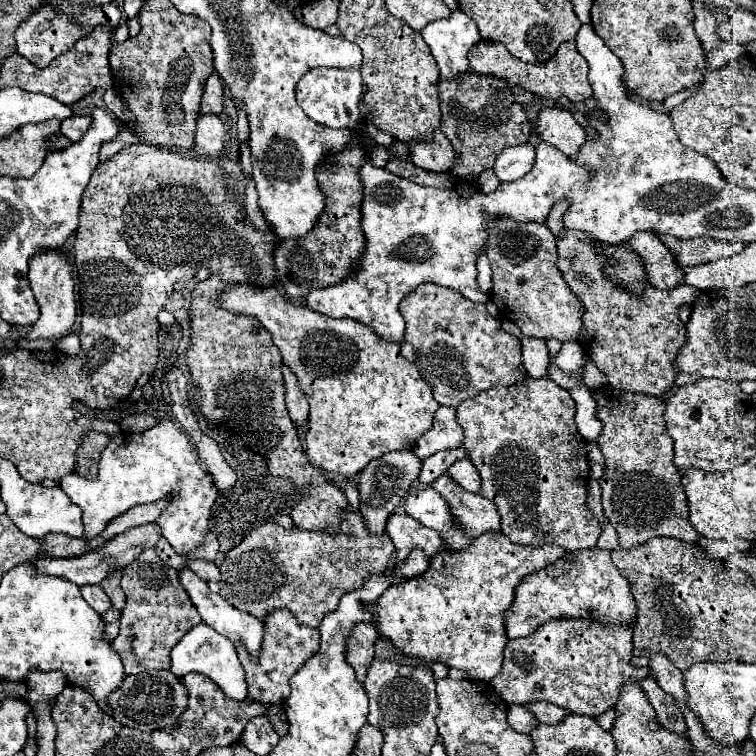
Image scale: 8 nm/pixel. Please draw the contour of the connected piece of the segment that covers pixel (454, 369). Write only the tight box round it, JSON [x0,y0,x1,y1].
[400,283,528,407]

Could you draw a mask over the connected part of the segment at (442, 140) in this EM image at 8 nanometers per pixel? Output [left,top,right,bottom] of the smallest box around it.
[410,131,454,173]

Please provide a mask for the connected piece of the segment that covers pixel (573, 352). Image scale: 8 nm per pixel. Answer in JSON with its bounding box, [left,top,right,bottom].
[552,341,584,377]

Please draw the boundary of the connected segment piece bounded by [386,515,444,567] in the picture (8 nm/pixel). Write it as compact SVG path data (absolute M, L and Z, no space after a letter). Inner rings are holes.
M390 515L388 523L386 523L386 535L392 539L392 543L396 547L394 557L392 557L394 567L402 565L414 549L422 549L426 559L432 559L436 553L440 553L444 549L440 535L436 531L420 525L412 517Z

